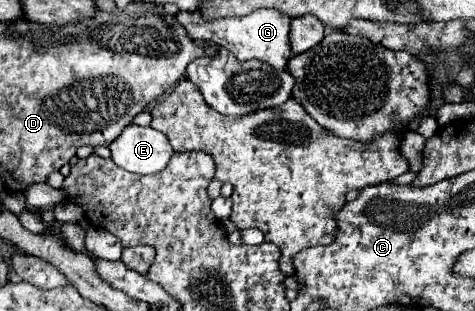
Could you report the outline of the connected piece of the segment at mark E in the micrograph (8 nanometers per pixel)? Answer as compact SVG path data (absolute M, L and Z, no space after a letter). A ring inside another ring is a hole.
M134 124L126 126L108 148L116 166L138 176L162 172L174 154L166 134Z

